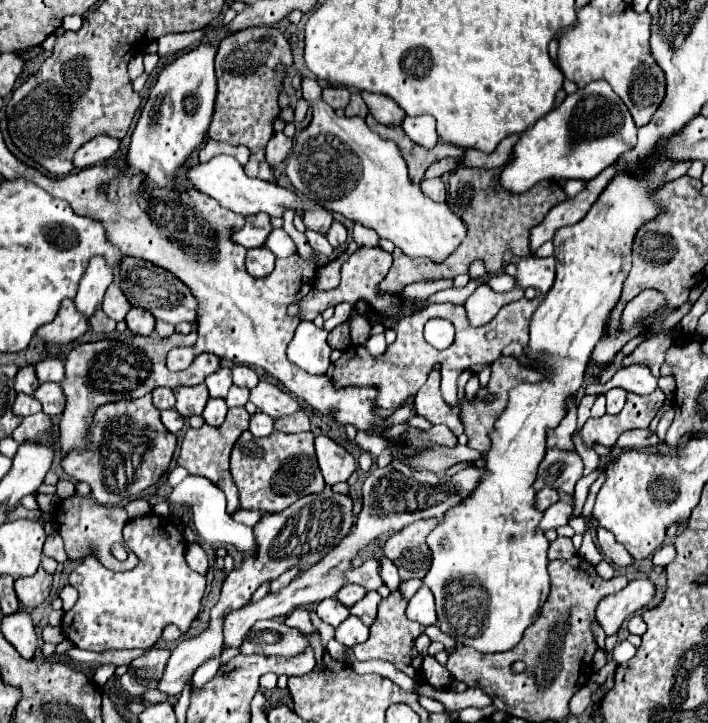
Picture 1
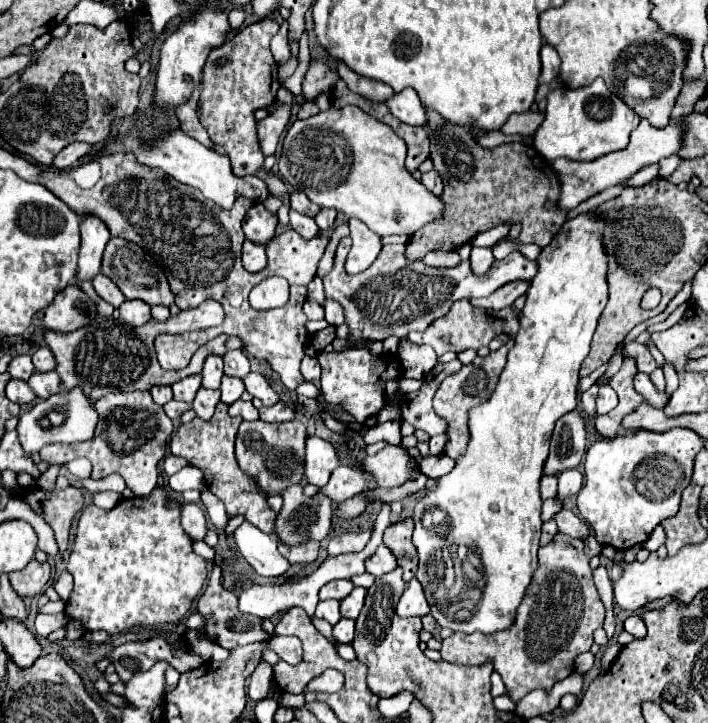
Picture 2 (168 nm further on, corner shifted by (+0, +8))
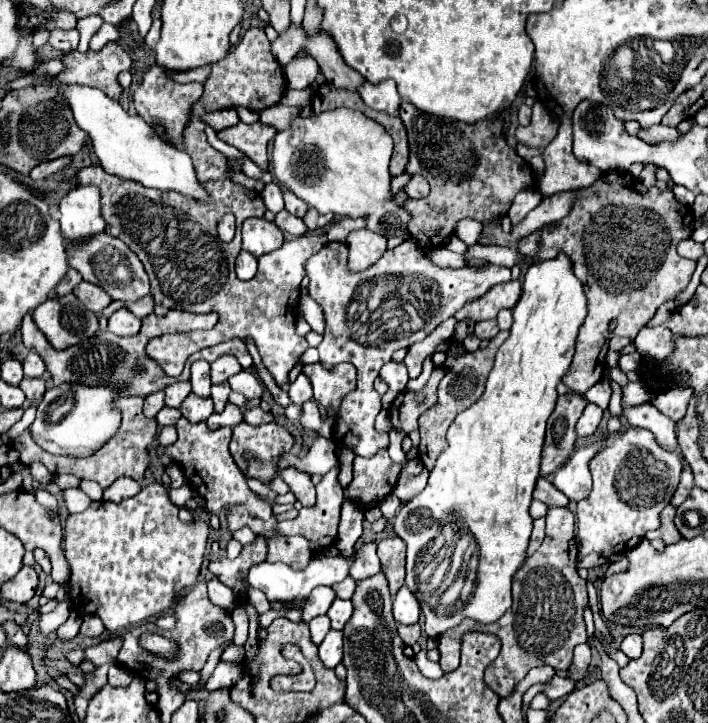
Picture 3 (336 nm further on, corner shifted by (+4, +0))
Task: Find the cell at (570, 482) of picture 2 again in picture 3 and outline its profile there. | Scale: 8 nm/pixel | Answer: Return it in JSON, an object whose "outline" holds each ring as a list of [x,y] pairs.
{"outline":[[[596,438],[586,446],[580,446],[576,452],[572,452],[572,456],[562,464],[562,468],[558,468],[554,472],[552,484],[562,490],[570,500],[584,500],[590,492],[592,480],[590,480],[590,460],[596,452],[600,452],[604,448],[606,440]]]}

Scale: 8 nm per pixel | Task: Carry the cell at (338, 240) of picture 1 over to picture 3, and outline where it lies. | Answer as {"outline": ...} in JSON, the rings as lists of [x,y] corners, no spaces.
{"outline":[[[308,208],[308,212],[304,214],[304,224],[308,226],[308,230],[318,230],[318,228],[322,228],[324,224],[328,224],[330,222],[330,216],[322,216],[320,212],[316,212],[314,208]]]}

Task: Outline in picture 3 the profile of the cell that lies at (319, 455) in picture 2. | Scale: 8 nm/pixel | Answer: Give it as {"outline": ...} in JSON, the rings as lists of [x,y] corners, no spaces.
{"outline":[[[288,468],[288,470],[280,472],[280,478],[288,484],[290,492],[296,496],[296,500],[302,506],[316,504],[316,490],[314,490],[314,484],[312,484],[312,480],[310,480],[308,474],[298,472],[294,468]]]}

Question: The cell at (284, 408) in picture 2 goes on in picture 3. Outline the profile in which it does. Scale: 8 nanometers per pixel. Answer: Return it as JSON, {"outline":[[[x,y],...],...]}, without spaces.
{"outline":[[[244,402],[244,404],[240,406],[240,410],[242,410],[242,414],[244,414],[244,422],[248,422],[248,424],[252,424],[252,426],[266,424],[266,422],[272,422],[272,420],[274,420],[274,416],[268,414],[268,412],[264,412],[262,408],[250,408],[248,402]]]}

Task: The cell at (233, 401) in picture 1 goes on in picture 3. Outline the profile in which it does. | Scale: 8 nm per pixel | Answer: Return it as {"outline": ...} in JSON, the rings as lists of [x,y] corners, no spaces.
{"outline":[[[224,382],[224,384],[216,384],[212,386],[212,392],[210,392],[210,398],[214,400],[214,412],[222,412],[226,402],[228,402],[228,394],[230,394],[230,384]]]}

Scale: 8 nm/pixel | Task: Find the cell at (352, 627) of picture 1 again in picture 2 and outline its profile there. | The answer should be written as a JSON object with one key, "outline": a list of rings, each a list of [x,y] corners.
{"outline":[[[342,618],[336,626],[334,626],[334,638],[338,642],[352,642],[354,638],[354,626],[356,626],[356,620],[348,620],[348,618]]]}

